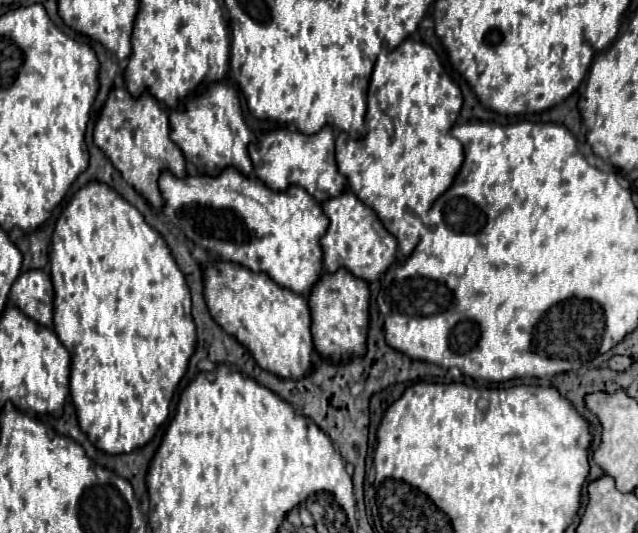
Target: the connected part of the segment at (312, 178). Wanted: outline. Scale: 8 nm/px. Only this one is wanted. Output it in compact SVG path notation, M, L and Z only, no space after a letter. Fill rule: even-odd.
M325 126L317 134L305 136L297 130L279 128L263 134L257 146L249 148L253 170L257 180L269 188L289 188L289 184L301 184L317 202L325 202L339 196L347 188L347 180L339 174L335 164L335 134L331 126Z

